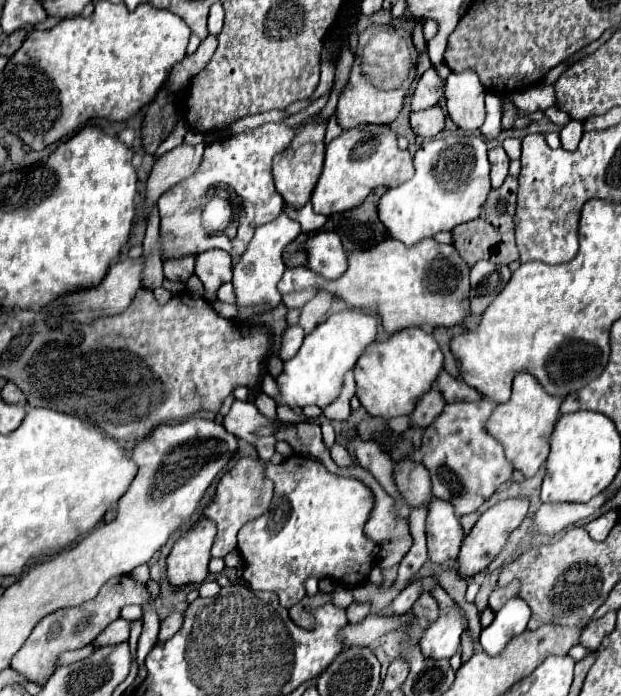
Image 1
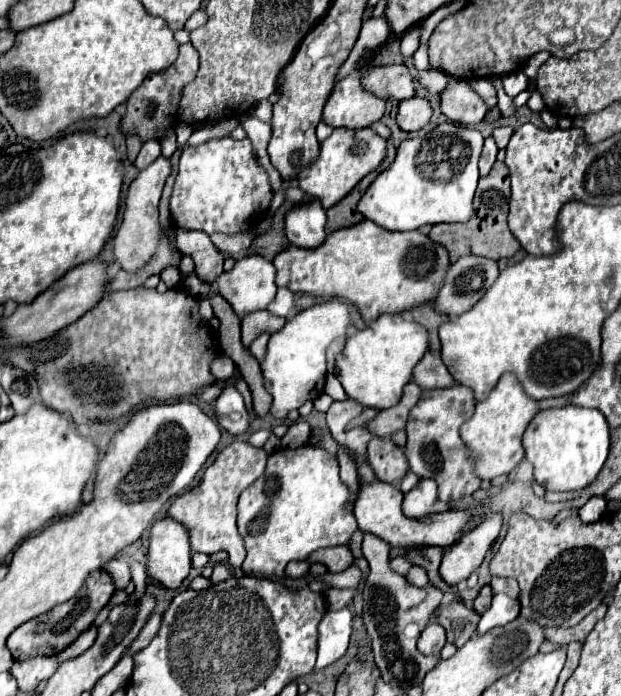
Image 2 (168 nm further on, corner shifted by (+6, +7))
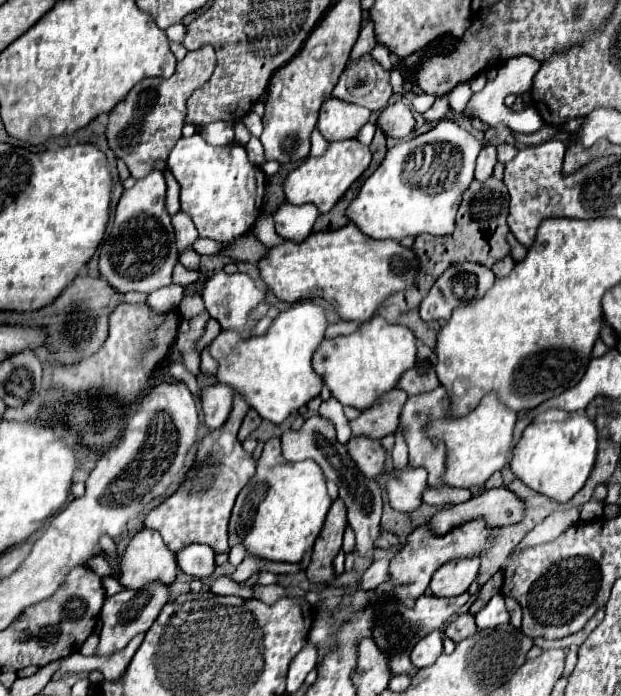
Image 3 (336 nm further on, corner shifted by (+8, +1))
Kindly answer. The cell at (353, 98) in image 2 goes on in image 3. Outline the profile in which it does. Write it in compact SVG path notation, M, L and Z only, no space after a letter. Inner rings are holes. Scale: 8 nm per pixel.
M330 97L320 109L318 131L328 141L352 139L368 123L370 115L372 113L360 105L352 105L348 101Z

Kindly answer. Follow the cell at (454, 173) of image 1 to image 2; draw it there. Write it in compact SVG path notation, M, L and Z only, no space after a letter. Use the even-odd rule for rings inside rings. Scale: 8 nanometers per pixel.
M440 123L428 135L402 141L392 165L372 181L358 201L358 211L390 231L414 231L422 225L468 221L482 145L484 137L478 129L458 123Z

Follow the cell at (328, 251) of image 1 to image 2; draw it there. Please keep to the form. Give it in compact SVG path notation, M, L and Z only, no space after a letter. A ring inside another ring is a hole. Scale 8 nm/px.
M308 199L292 207L284 219L284 233L292 245L314 249L326 239L326 211L318 199Z

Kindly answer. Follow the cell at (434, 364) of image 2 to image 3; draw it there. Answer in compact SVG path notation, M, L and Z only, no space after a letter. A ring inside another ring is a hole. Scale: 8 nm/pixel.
M418 347L416 365L400 377L398 387L404 389L408 395L420 395L440 387L440 381L436 377L436 353L430 347Z

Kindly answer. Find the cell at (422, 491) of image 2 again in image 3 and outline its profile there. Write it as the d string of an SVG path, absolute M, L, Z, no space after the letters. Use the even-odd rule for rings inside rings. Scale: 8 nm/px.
M406 467L388 481L390 505L400 513L412 513L422 505L422 493L426 489L426 469Z

